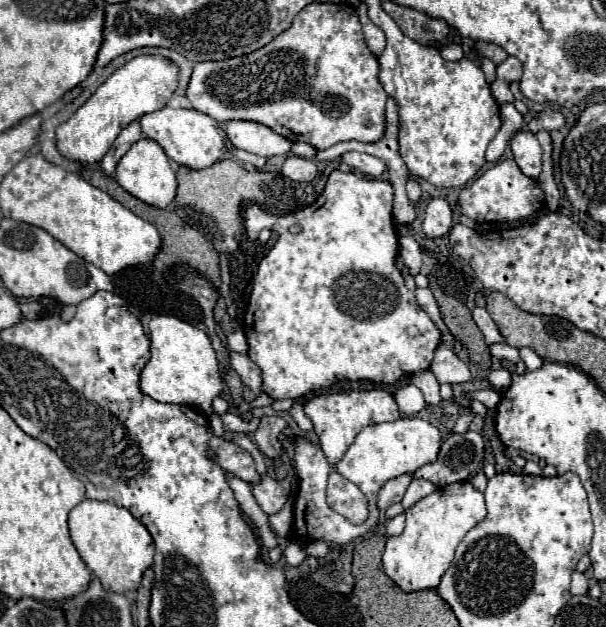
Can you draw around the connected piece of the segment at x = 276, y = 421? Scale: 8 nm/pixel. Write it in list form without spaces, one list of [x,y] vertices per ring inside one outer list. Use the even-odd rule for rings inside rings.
[[[271,415],[263,417],[259,429],[253,433],[259,449],[263,455],[269,459],[277,459],[281,455],[281,443],[279,443],[279,433],[287,427],[287,421],[281,415]]]

